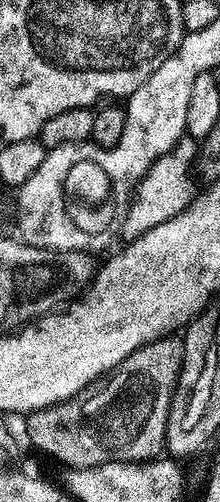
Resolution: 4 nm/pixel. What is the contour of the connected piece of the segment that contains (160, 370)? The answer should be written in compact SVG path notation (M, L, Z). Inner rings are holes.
M168 335L153 340L72 398L29 413L25 417L26 436L44 455L66 464L67 469L161 457L166 446L170 399L181 369L181 339Z

